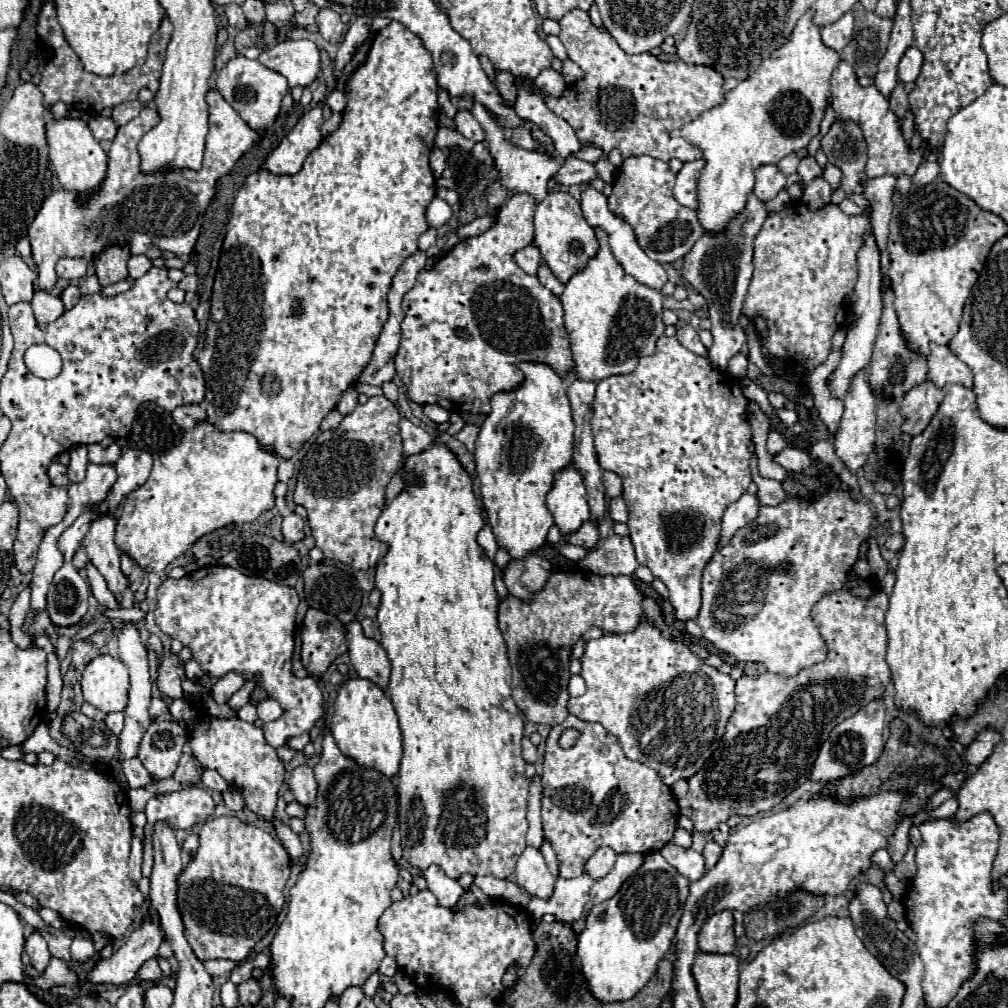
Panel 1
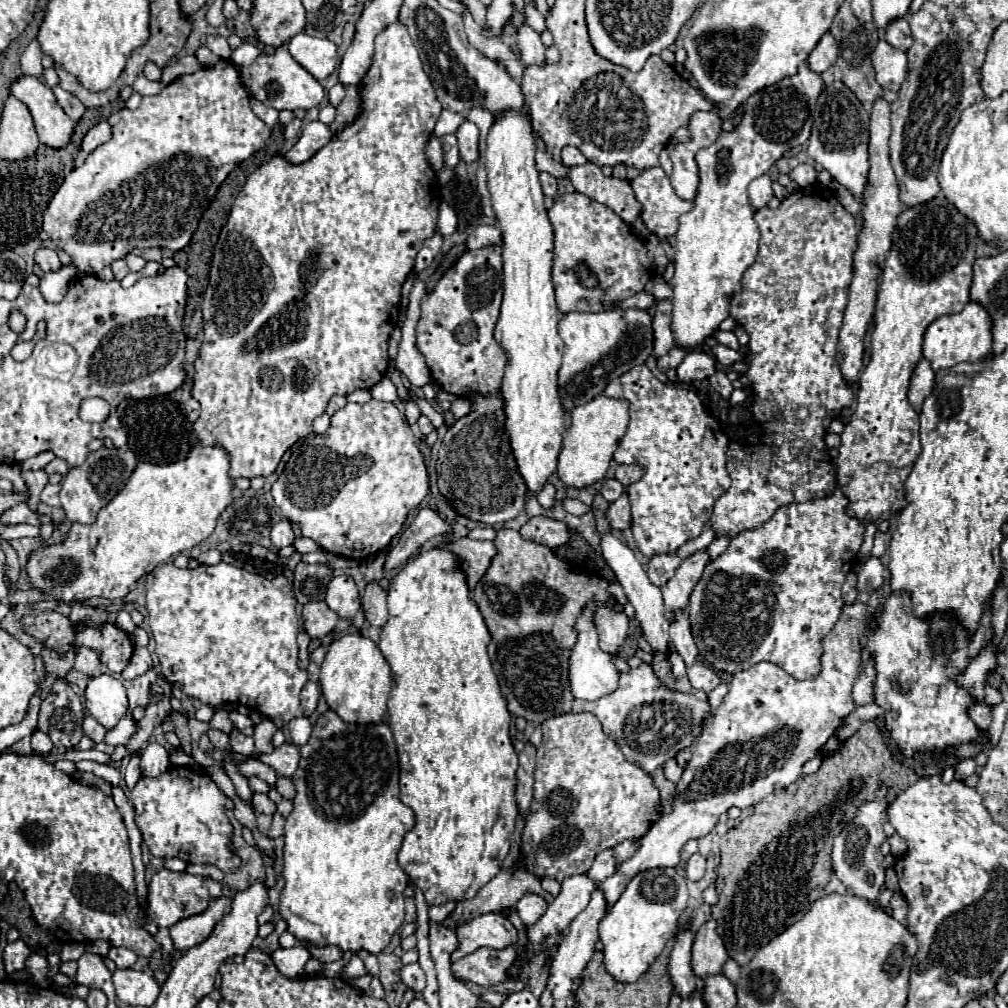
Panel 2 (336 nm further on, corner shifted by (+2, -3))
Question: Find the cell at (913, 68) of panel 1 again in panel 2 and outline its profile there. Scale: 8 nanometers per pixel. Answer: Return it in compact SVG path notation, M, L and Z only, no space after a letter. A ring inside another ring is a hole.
M878 41L876 49L872 51L872 67L880 87L890 91L898 91L908 75L906 53L890 47L886 41Z

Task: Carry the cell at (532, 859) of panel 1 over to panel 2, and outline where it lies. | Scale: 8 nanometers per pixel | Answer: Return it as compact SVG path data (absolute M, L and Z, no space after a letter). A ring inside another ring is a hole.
M524 895L518 905L516 905L516 911L522 919L522 923L526 927L532 927L544 913L546 913L546 907L548 903L540 897L540 895Z

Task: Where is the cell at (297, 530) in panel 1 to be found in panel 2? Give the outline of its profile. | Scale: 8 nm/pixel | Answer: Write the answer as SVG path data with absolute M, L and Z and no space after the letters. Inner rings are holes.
M280 521L280 523L276 523L274 527L272 527L272 531L270 531L270 539L272 539L272 545L274 547L288 547L288 545L292 545L292 541L294 541L294 531L292 531L292 525L290 525L290 521Z

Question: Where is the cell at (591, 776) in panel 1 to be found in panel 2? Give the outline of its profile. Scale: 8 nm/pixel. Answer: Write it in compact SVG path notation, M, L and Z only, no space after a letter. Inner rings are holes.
M566 713L550 717L542 723L542 745L538 747L534 769L534 799L524 819L520 857L532 873L562 881L566 875L586 873L598 851L616 847L624 839L644 837L654 821L660 819L660 795L652 777L638 765L626 761L620 747L604 735L600 721L592 713Z

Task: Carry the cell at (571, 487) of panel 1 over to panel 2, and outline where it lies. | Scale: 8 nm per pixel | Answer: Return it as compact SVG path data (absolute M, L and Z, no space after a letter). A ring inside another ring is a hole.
M606 395L594 397L590 403L574 407L570 411L570 427L562 441L562 451L558 455L558 475L568 487L588 487L590 483L604 479L612 453L628 427L628 407L626 399L610 399Z

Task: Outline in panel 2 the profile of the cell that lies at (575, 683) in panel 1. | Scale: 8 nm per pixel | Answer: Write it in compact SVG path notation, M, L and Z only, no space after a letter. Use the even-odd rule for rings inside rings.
M590 601L580 617L576 619L574 623L574 631L576 631L576 645L572 649L572 655L570 655L570 669L568 669L568 677L570 677L570 689L572 689L572 695L576 699L586 699L586 701L596 701L604 695L610 695L612 691L618 689L618 669L614 667L612 659L614 655L606 653L600 649L598 645L598 631L596 631L596 625L594 625L594 613L596 613L598 605L594 601Z

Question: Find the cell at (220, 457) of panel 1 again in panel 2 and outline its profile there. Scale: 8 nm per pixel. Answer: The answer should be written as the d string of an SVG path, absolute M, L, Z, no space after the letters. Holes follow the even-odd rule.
M198 443L184 461L170 465L138 463L124 489L98 511L98 517L92 525L72 523L64 543L42 545L32 551L28 555L26 573L34 589L38 589L42 595L52 595L54 599L64 603L90 597L126 597L128 589L142 575L148 575L158 563L166 563L172 555L178 555L202 543L214 531L218 515L230 505L230 501L232 481L228 477L228 455L222 447L202 447ZM92 541L96 545L90 549Z

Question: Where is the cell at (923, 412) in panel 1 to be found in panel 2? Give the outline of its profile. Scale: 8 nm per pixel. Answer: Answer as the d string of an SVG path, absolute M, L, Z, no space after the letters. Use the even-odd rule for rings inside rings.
M922 359L912 373L910 389L908 389L908 401L916 413L922 409L922 403L924 403L926 395L930 395L932 387L934 387L934 371L932 371L930 363L926 359Z

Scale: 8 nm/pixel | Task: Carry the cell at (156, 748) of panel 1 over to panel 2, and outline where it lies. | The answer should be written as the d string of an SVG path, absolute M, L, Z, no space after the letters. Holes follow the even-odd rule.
M150 743L142 751L142 761L140 761L142 777L160 777L168 769L170 769L168 751L158 743Z

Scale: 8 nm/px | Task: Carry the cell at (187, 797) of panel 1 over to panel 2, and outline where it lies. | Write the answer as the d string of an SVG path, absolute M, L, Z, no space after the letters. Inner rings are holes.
M170 767L158 779L140 779L138 785L130 791L130 799L134 801L136 825L152 855L178 857L186 863L210 863L222 869L224 873L240 867L240 857L232 851L232 825L224 809L226 795L206 773L198 773L190 767Z

